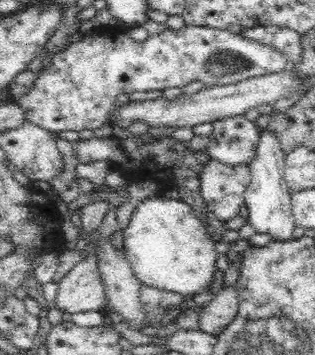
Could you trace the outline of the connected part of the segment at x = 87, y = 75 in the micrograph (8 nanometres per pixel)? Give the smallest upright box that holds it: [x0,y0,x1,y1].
[17,26,290,132]

